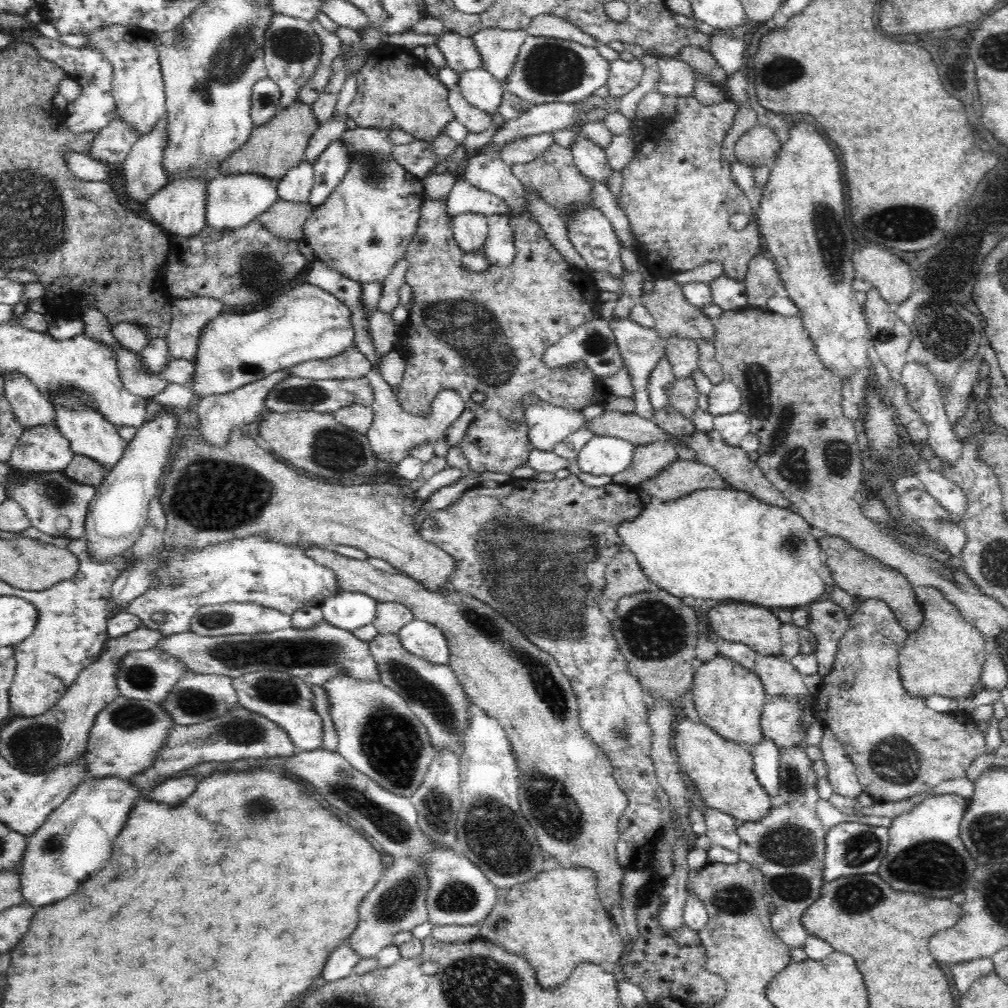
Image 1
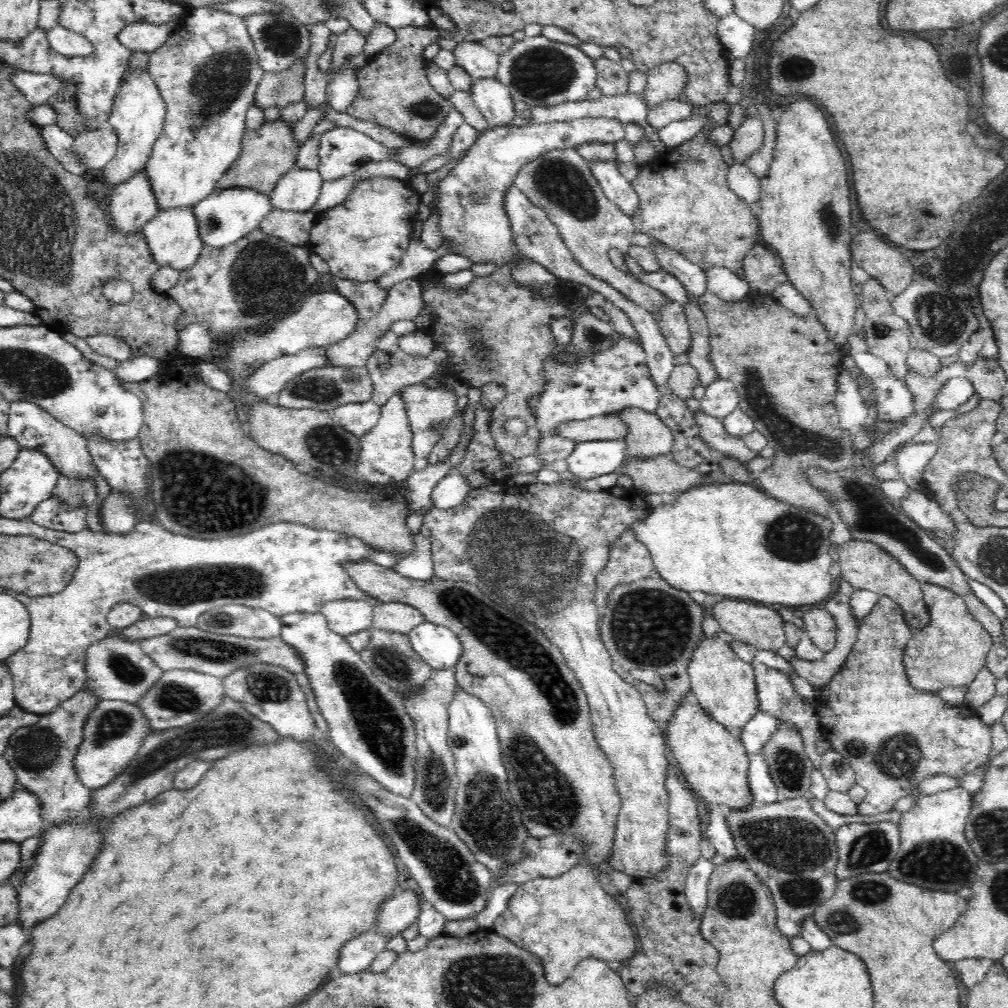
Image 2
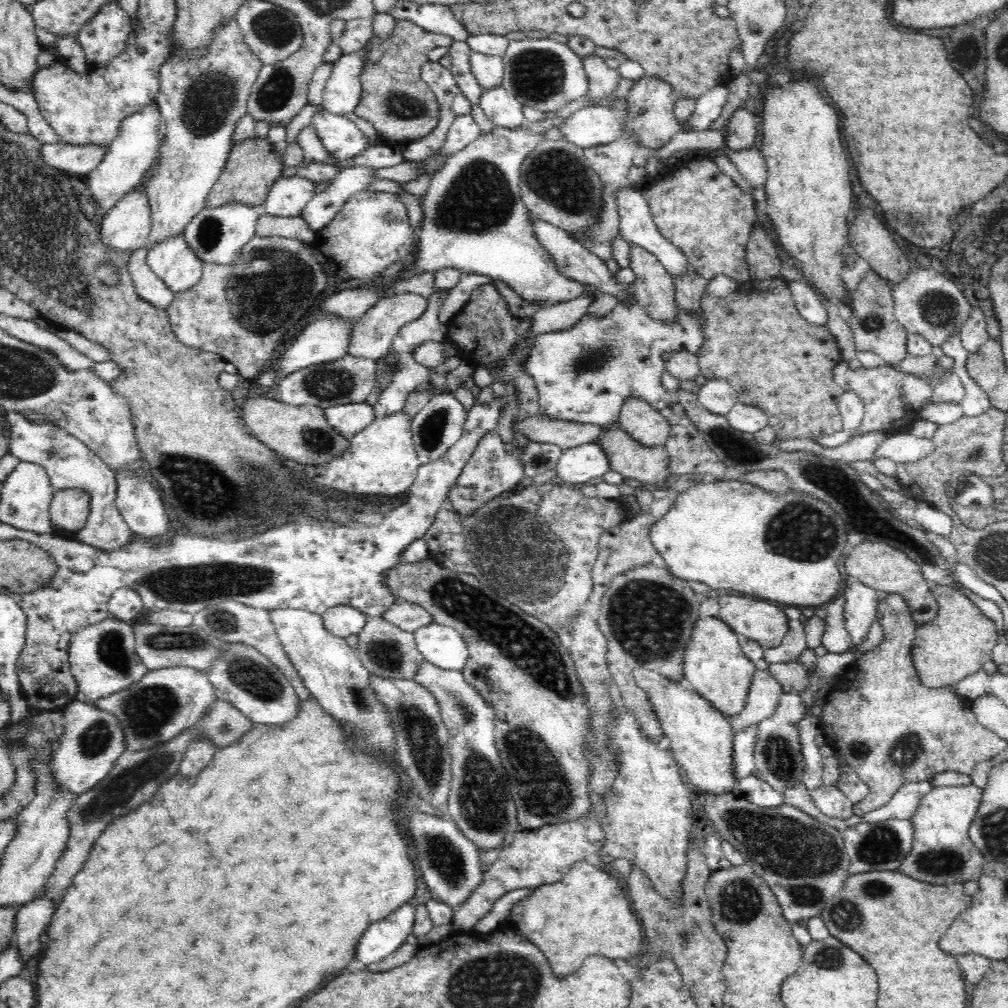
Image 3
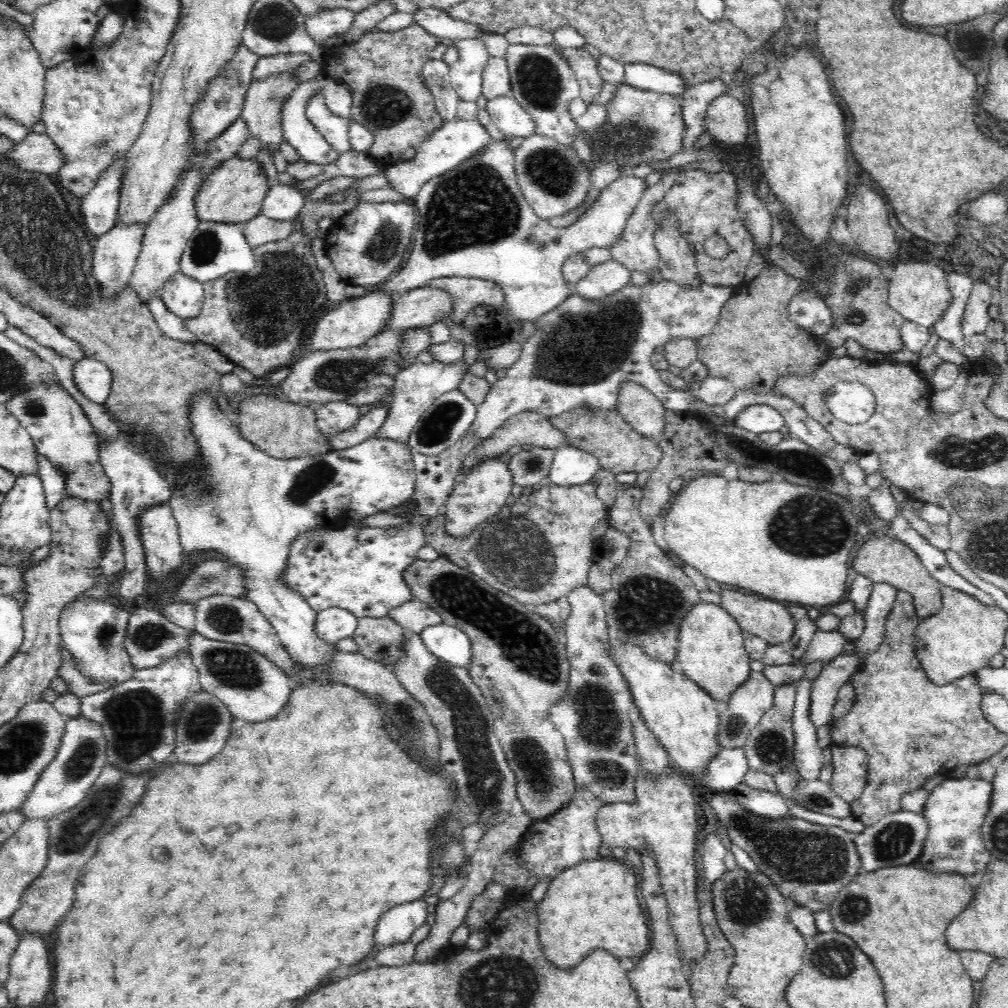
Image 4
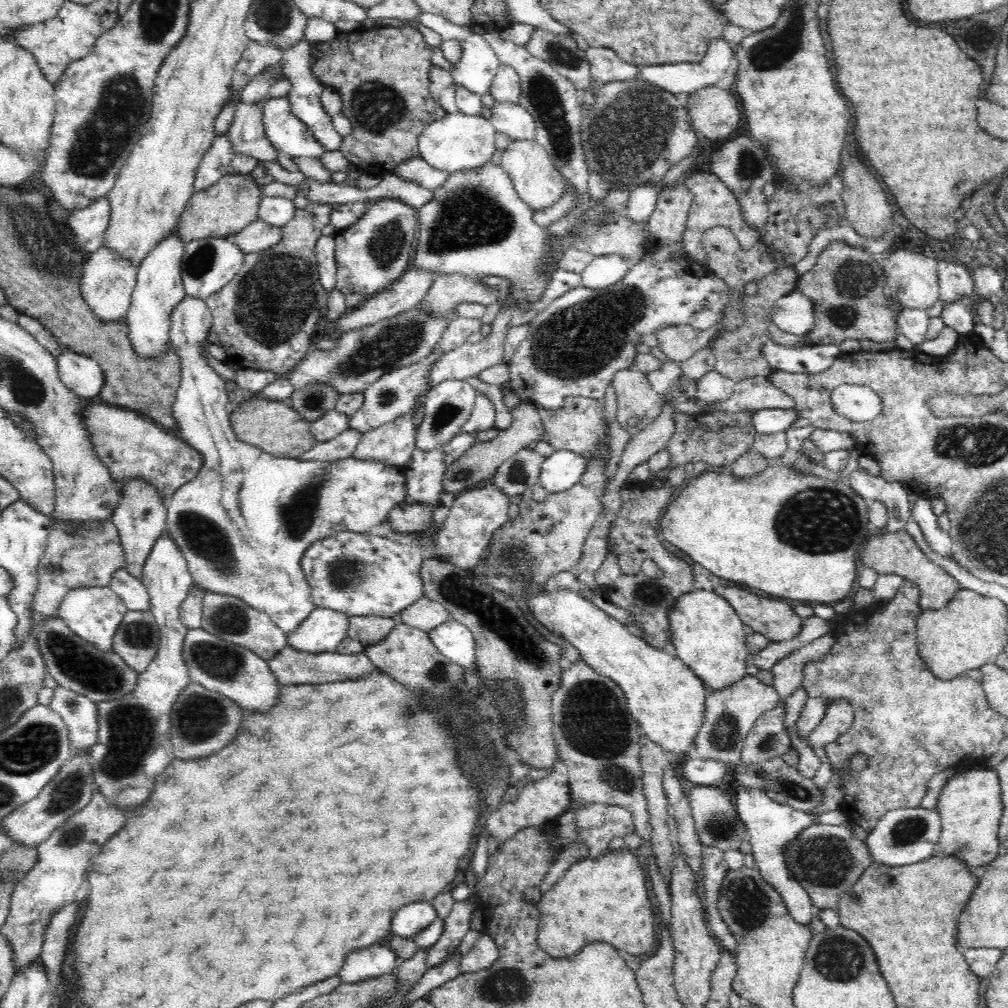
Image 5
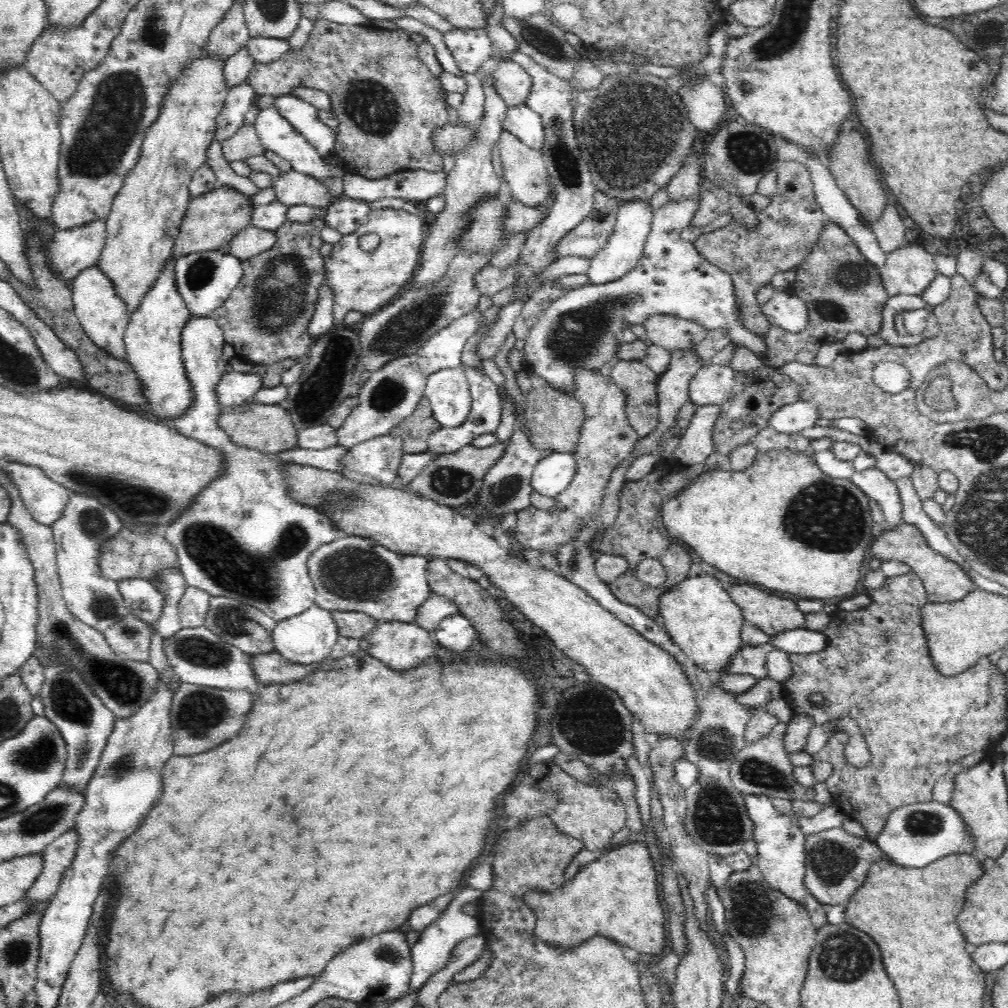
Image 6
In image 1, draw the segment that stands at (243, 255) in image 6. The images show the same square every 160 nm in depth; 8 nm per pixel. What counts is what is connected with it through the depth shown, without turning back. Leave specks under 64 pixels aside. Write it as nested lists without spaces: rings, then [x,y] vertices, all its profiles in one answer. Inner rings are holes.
[[[278,200],[267,212],[257,219],[268,232],[286,241],[303,240],[305,222],[315,210],[309,203],[286,203]]]

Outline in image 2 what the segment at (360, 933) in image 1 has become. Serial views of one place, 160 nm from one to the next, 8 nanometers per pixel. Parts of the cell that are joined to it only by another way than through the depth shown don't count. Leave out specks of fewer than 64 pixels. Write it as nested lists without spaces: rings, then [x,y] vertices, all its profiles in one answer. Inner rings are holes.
[[[402,889],[388,900],[380,912],[379,921],[373,928],[392,938],[408,928],[419,917],[420,900],[413,890]]]

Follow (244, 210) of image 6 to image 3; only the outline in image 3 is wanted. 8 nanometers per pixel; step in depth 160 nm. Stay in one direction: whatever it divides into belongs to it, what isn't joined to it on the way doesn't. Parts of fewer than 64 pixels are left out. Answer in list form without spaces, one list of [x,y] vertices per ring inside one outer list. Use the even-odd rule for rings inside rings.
[[[252,138],[234,145],[220,178],[208,193],[205,208],[215,210],[227,205],[243,205],[250,208],[263,206],[270,187],[282,176],[282,168],[284,168],[283,157],[278,157],[272,152],[268,138],[266,140]]]

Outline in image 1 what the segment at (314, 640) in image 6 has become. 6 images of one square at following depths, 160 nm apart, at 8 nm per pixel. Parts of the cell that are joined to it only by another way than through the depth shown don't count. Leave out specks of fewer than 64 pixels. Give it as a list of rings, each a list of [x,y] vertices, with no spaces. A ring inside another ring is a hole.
[[[341,591],[326,598],[320,607],[328,625],[350,633],[373,624],[377,616],[377,600],[358,592]]]

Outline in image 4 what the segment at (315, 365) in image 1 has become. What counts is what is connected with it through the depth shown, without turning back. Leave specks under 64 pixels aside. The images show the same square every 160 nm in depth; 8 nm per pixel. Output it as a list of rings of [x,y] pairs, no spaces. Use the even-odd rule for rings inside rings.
[[[422,286],[408,290],[406,293],[398,295],[394,298],[394,312],[392,312],[392,318],[386,322],[388,329],[408,329],[408,328],[424,328],[429,327],[436,322],[441,322],[448,330],[452,337],[458,337],[462,339],[464,344],[472,344],[476,340],[476,336],[466,331],[462,323],[454,322],[454,298],[452,293],[448,293],[448,290],[434,286]]]

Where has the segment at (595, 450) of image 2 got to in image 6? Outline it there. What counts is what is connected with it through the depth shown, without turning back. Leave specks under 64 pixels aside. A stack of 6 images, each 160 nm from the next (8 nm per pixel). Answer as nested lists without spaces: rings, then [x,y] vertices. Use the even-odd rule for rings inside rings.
[[[552,452],[538,461],[531,474],[534,492],[555,498],[572,482],[576,459],[571,452]]]

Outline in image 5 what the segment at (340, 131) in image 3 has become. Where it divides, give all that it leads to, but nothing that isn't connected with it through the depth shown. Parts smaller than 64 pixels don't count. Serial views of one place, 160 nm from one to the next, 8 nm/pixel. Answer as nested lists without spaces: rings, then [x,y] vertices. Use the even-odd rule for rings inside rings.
[[[304,36],[298,43],[283,50],[281,70],[289,78],[289,82],[291,83],[287,94],[287,101],[289,102],[291,113],[309,128],[310,133],[314,135],[314,138],[324,147],[325,151],[334,152],[334,150],[339,150],[343,137],[334,130],[331,116],[321,105],[320,97],[324,86],[321,86],[311,75],[311,66],[309,63],[311,59],[311,48],[312,43]]]

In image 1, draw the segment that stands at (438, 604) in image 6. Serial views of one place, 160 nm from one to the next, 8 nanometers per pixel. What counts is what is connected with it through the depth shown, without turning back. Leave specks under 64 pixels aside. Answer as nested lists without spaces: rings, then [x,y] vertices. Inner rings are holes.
[[[377,601],[377,616],[373,624],[379,634],[396,634],[414,619],[414,614],[405,604]]]

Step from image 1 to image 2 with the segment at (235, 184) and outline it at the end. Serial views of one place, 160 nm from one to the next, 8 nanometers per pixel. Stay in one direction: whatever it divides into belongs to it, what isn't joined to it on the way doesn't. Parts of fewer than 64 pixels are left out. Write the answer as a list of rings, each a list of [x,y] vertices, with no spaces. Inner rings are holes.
[[[228,189],[222,192],[214,190],[203,202],[196,204],[194,219],[203,246],[220,249],[238,242],[253,230],[258,230],[260,222],[264,221],[272,210],[269,197],[258,194],[255,190]]]

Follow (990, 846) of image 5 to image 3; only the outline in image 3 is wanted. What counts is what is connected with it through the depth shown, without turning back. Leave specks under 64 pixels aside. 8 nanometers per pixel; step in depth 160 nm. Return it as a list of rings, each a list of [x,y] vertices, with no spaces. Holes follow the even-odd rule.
[[[972,783],[966,786],[936,786],[928,792],[911,818],[916,827],[914,844],[898,870],[930,884],[978,880],[986,858],[974,846],[969,830],[978,814],[983,794],[983,787]]]

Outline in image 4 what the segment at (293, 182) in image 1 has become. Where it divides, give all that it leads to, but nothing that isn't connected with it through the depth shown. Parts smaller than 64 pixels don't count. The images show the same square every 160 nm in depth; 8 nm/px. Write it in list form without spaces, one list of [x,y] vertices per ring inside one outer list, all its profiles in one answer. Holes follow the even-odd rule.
[[[279,183],[266,193],[261,214],[274,221],[292,221],[300,215],[305,202],[305,194],[298,192],[295,186]]]

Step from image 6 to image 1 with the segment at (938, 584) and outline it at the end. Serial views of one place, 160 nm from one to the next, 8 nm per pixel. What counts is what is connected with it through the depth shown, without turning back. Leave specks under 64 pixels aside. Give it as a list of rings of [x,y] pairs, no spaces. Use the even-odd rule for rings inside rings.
[[[828,534],[820,538],[820,548],[823,550],[824,563],[830,568],[836,585],[867,599],[879,598],[891,606],[896,619],[907,632],[915,632],[922,627],[924,611],[918,602],[916,591],[910,579],[898,569],[885,565],[880,559],[852,545],[848,539]]]

